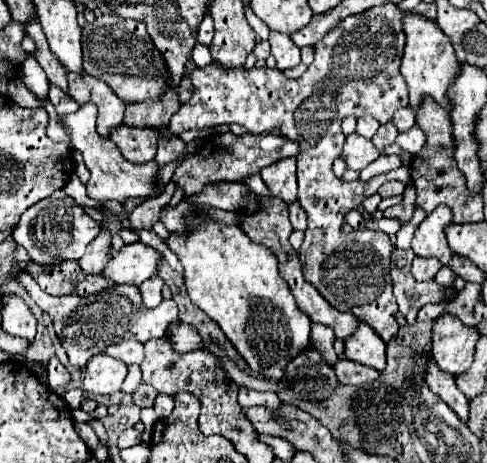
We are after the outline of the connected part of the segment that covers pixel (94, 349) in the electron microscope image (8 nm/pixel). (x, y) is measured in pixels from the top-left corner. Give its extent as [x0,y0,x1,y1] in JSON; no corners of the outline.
[19,271,177,367]

